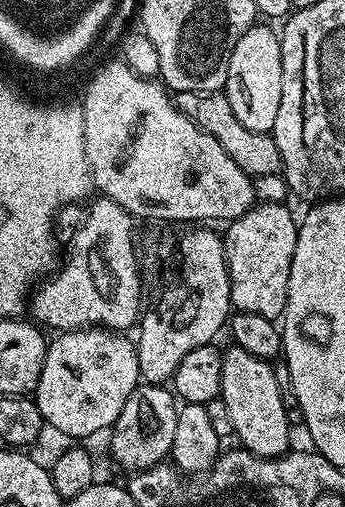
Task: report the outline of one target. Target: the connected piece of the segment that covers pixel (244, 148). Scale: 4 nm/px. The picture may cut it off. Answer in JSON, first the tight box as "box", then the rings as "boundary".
{"box":[172,91,282,177],"boundary":[[[176,91],[172,95],[173,104],[180,113],[184,113],[194,121],[197,127],[202,128],[206,134],[211,135],[220,143],[224,153],[240,165],[240,169],[251,177],[264,173],[279,174],[282,169],[280,149],[276,149],[276,141],[273,134],[252,133],[252,129],[244,129],[240,121],[232,113],[232,105],[228,105],[225,94],[199,93],[196,91]]]}

